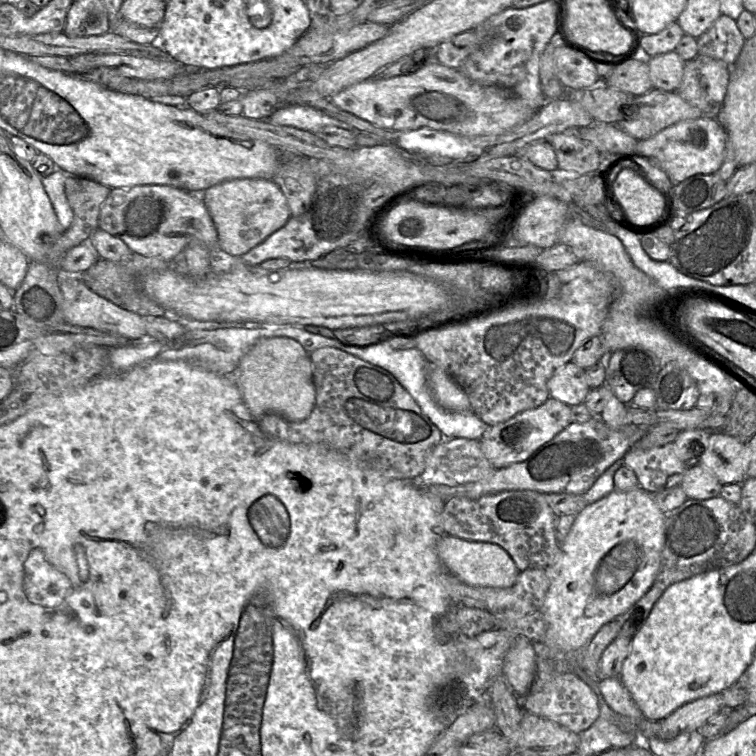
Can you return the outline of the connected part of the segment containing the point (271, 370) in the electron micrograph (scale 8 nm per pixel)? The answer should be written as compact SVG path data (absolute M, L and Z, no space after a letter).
M287 337L263 338L247 351L231 377L235 377L244 403L254 418L274 413L296 422L310 415L315 405L315 386L309 356L297 341Z

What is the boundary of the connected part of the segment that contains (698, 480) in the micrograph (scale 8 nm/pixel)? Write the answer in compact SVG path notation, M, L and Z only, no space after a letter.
M701 464L688 468L679 486L688 499L699 500L718 496L723 487L720 481Z

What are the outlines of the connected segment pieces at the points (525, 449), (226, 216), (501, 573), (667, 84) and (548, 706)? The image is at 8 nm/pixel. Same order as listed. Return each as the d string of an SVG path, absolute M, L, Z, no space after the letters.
M549 397L542 405L522 411L505 422L488 427L478 440L487 460L496 469L523 462L555 435L563 431L571 421L571 407Z
M241 178L227 180L209 187L201 195L216 225L220 249L235 257L243 255L263 242L271 234L283 227L291 217L285 195L271 179Z
M444 535L437 543L436 550L444 567L471 586L507 588L515 583L520 572L510 555L494 543L468 541Z
M676 52L646 58L653 88L675 92L682 82L684 61Z
M574 674L558 677L540 690L529 691L524 696L518 696L518 699L525 714L549 719L579 734L593 726L600 715L599 695Z

